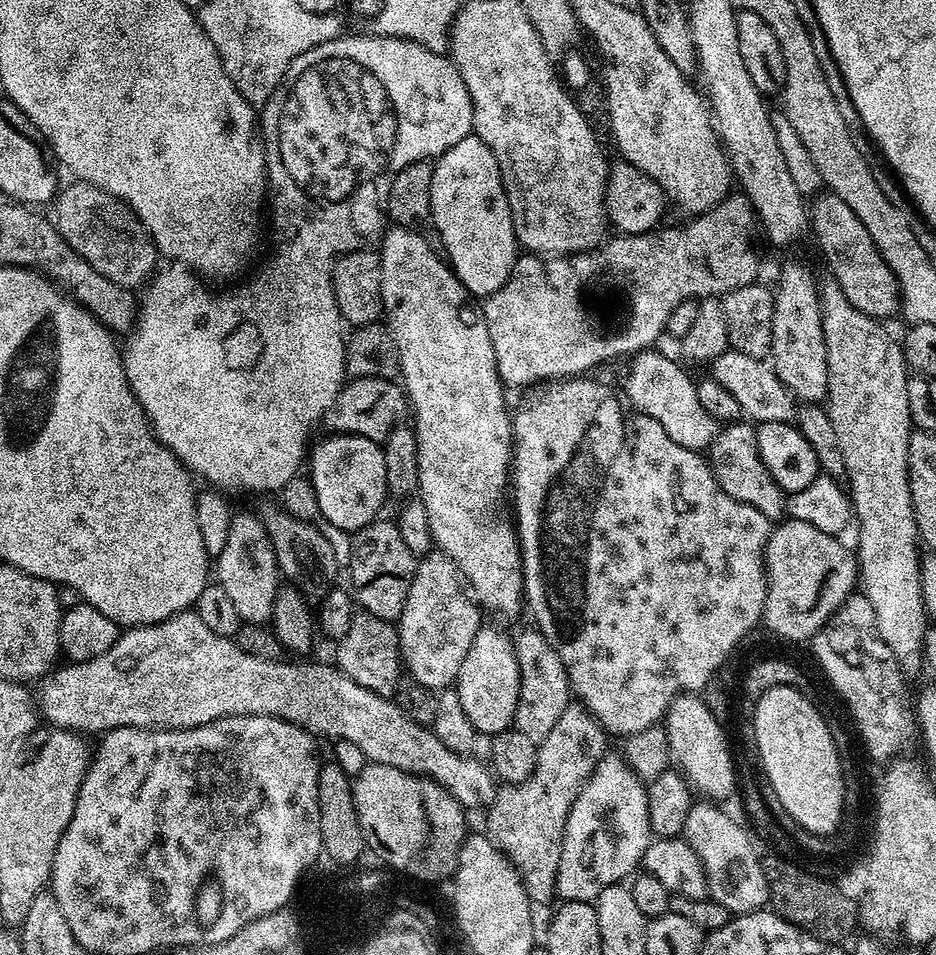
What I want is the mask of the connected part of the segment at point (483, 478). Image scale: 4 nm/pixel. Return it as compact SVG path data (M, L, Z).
M408 226L389 227L378 251L383 315L396 347L398 376L410 405L410 416L412 412L416 419L418 499L422 506L426 506L433 545L447 554L450 562L459 568L472 599L485 613L501 612L504 616L512 616L522 608L524 595L520 541L513 521L496 513L504 500L504 487L507 484L509 487L510 469L514 464L512 416L504 401L506 385L498 374L494 346L490 346L490 330L486 330L483 311L472 305L473 297L442 259L441 253L437 249L436 253L416 232L419 231Z

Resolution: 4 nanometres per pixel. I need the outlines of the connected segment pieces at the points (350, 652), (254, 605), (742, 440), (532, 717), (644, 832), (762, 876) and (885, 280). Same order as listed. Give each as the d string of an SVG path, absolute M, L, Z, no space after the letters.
M363 610L353 611L350 618L350 630L335 645L335 667L358 682L358 686L366 686L366 690L374 690L374 694L391 697L396 685L402 679L402 661L400 659L400 637L395 623L378 618Z
M237 511L230 522L230 534L226 538L226 546L222 549L222 554L218 554L214 558L214 580L215 583L222 586L222 590L226 590L230 603L234 605L234 610L238 610L243 623L264 626L271 621L274 598L278 591L276 580L280 579L280 570L276 566L276 555L272 549L268 531L264 528L263 519L250 512Z
M748 422L740 423L729 423L717 433L708 448L710 466L716 475L716 481L730 498L753 505L762 515L768 517L769 521L779 521L786 512L785 495L766 470L758 454L755 427Z
M529 626L525 632L515 633L514 643L516 661L520 663L520 689L512 722L515 731L526 734L530 742L539 746L550 734L550 729L558 723L558 718L562 718L562 710L569 706L568 675L550 642L546 642L544 635L535 627Z
M608 754L597 760L592 775L582 786L578 798L574 798L572 809L568 811L562 842L562 858L558 862L556 896L561 901L587 900L592 902L602 890L606 890L611 884L621 883L625 879L623 876L631 877L643 861L644 852L653 839L650 826L651 813L652 811L648 808L648 790L645 781L636 775L636 771L623 755Z
M716 802L693 803L686 814L682 839L694 850L694 854L698 854L698 862L704 871L706 892L711 899L726 906L729 914L759 912L769 903L768 879L761 853L756 853L752 845L753 833L720 808L723 807Z
M827 190L821 191L810 204L810 232L816 235L816 244L820 247L820 252L824 255L824 260L828 263L828 268L832 271L831 279L846 294L846 298L858 310L865 312L867 316L885 318L898 308L898 285L895 276L892 275L887 262L882 258L882 254L874 246L870 234L866 234L866 226L858 222L858 214L842 202L834 193Z

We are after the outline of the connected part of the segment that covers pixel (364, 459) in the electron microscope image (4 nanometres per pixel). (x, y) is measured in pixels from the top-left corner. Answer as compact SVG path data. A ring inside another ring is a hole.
M364 436L349 440L352 440L349 444L328 444L324 452L316 453L313 458L311 455L310 483L319 515L327 523L351 534L359 528L365 528L381 515L380 507L383 506L384 499L389 499L390 493L386 482L383 447Z

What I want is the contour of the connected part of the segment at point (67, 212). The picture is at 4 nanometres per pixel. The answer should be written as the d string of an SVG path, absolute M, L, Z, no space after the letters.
M71 183L59 189L54 201L56 229L98 274L123 288L139 289L153 275L158 261L156 244L144 229L144 223L117 196L93 184Z

